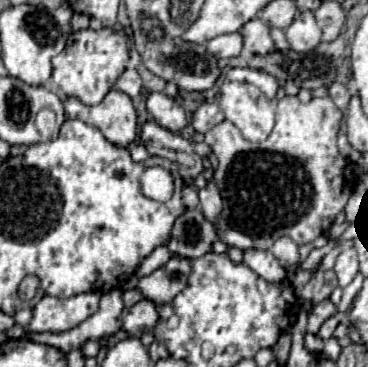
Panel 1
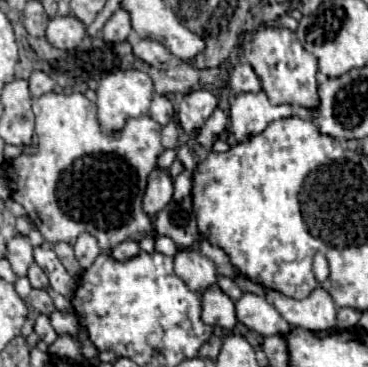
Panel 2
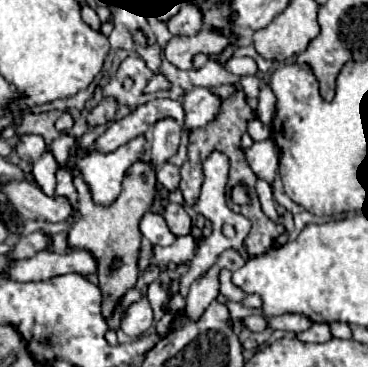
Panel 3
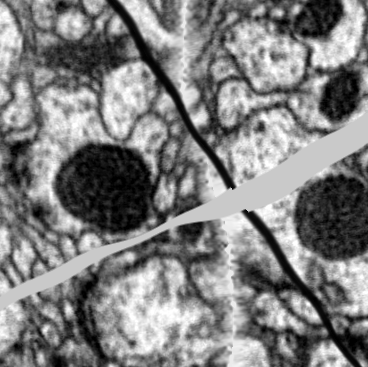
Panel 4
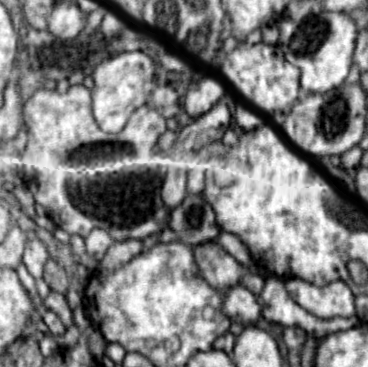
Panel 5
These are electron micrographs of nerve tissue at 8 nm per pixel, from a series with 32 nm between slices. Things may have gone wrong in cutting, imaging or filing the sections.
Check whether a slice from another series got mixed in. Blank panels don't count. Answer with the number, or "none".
3

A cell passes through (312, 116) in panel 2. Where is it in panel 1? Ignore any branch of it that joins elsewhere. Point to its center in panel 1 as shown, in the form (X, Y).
(8, 99)

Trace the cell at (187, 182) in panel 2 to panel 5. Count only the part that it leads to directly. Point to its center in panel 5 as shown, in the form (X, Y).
(196, 178)

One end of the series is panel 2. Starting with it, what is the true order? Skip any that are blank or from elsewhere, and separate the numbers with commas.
2, 4, 5, 1

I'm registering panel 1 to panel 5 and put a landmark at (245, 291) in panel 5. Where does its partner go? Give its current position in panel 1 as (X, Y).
(139, 303)

